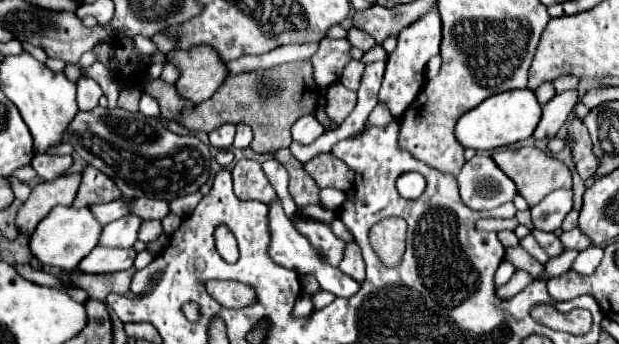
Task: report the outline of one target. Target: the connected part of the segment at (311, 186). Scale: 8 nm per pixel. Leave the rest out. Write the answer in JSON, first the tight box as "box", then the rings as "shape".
{"box":[274,150,320,206],"shape":[[[280,150],[274,154],[274,158],[288,170],[290,174],[290,194],[298,206],[308,206],[308,204],[318,204],[318,192],[320,188],[316,182],[304,172],[302,162],[298,162],[290,150]]]}

